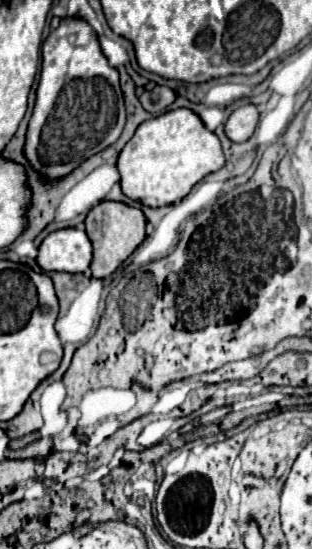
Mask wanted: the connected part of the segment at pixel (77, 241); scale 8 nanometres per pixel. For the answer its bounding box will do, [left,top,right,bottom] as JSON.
[37,228,91,272]

